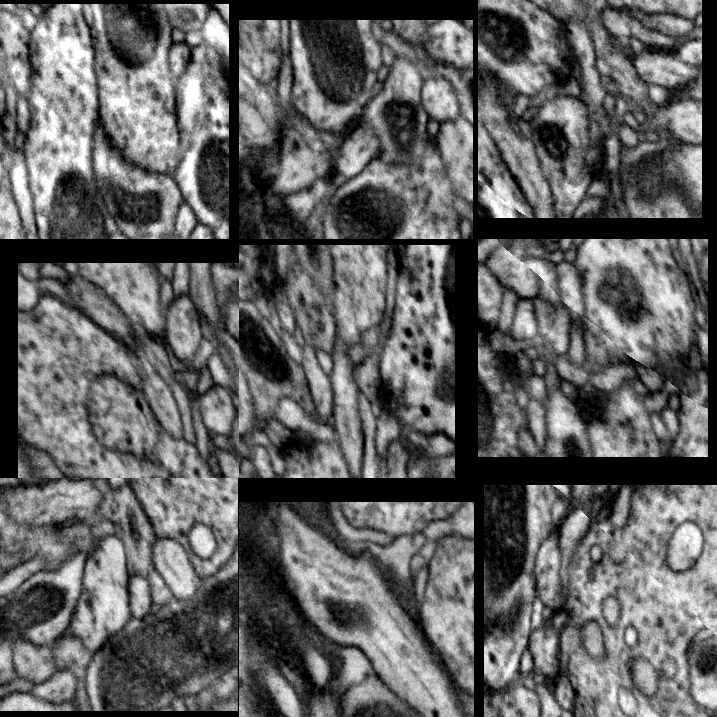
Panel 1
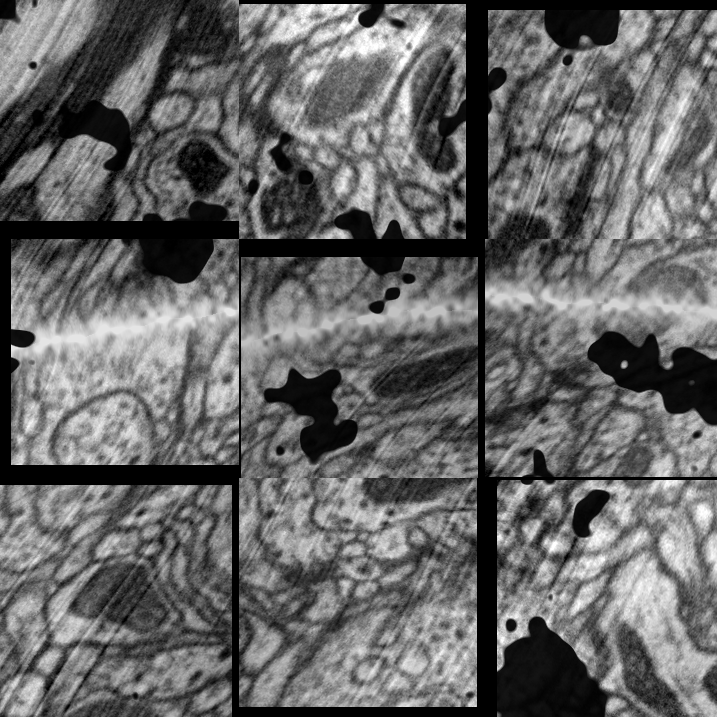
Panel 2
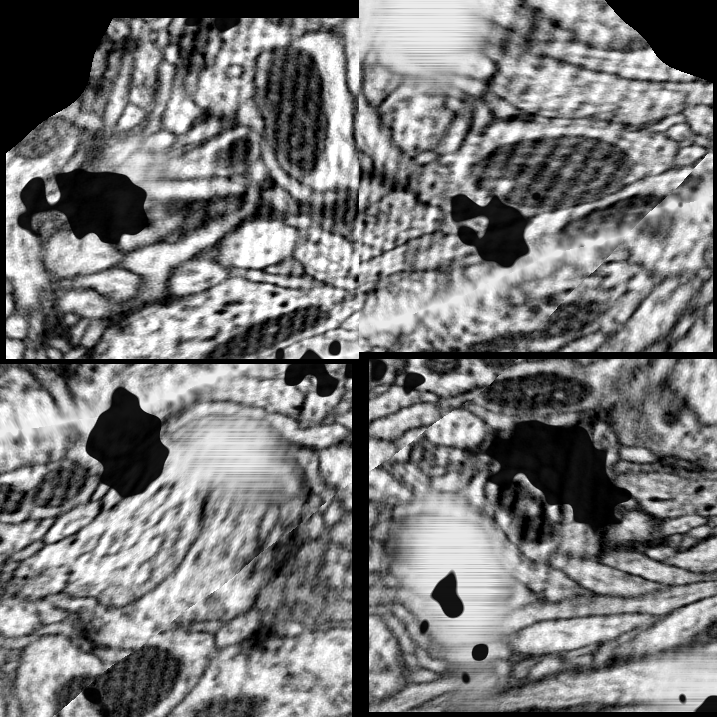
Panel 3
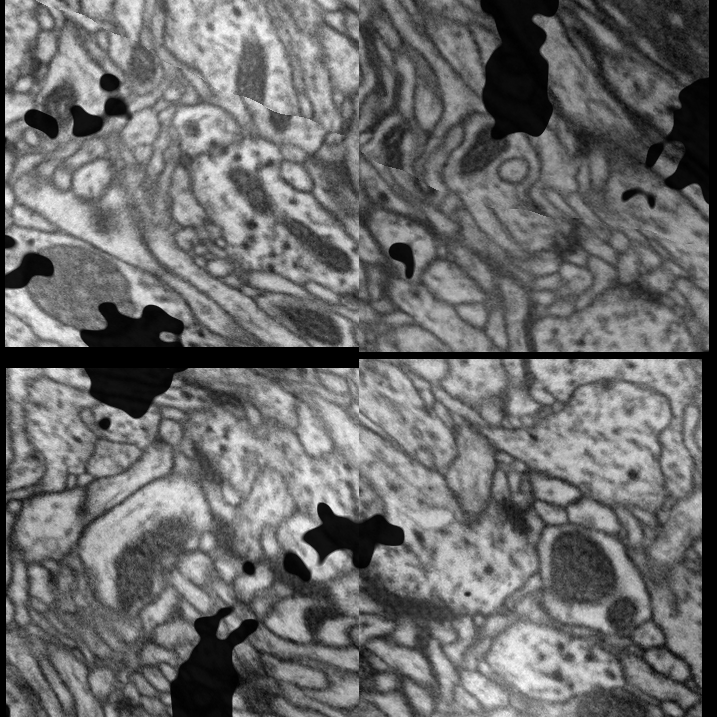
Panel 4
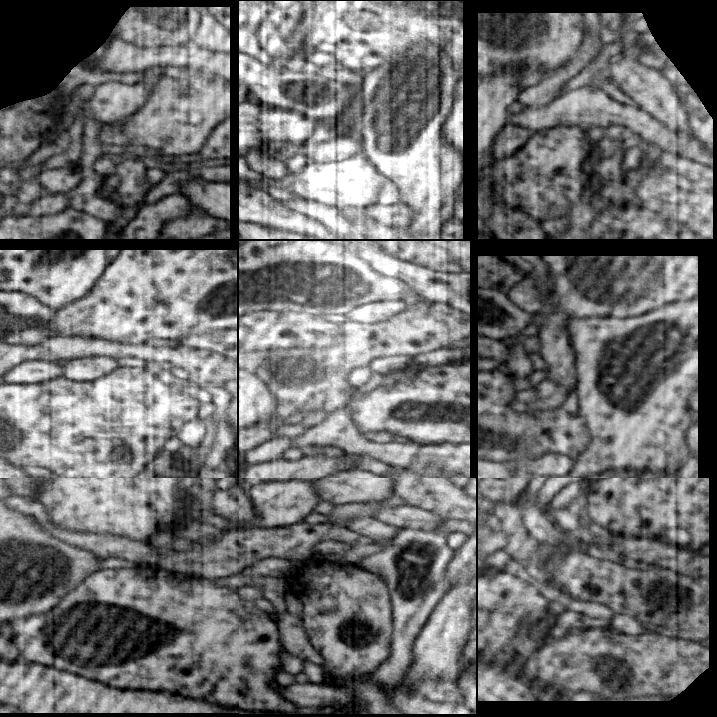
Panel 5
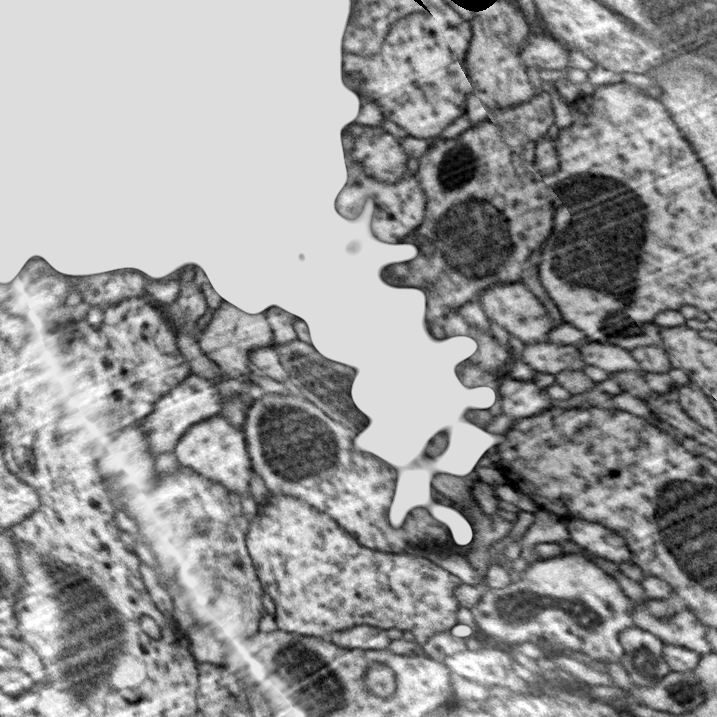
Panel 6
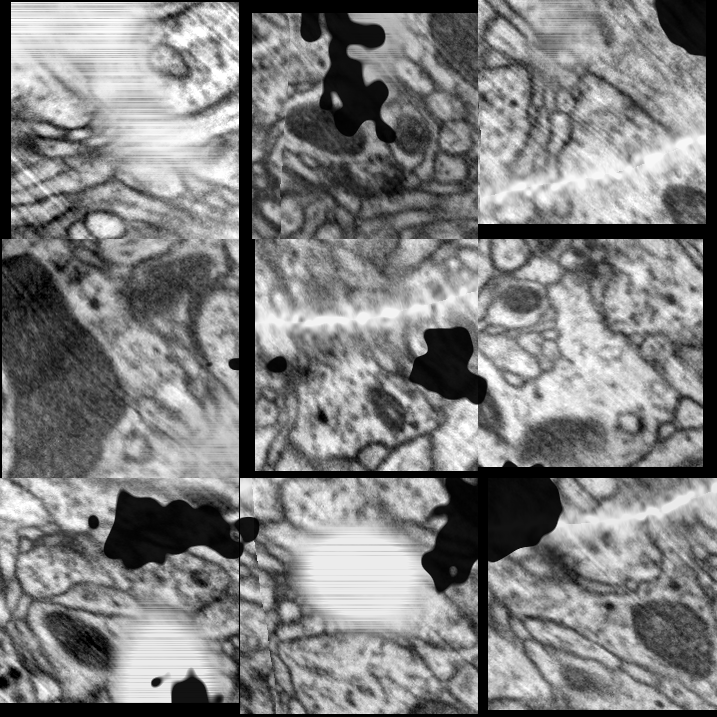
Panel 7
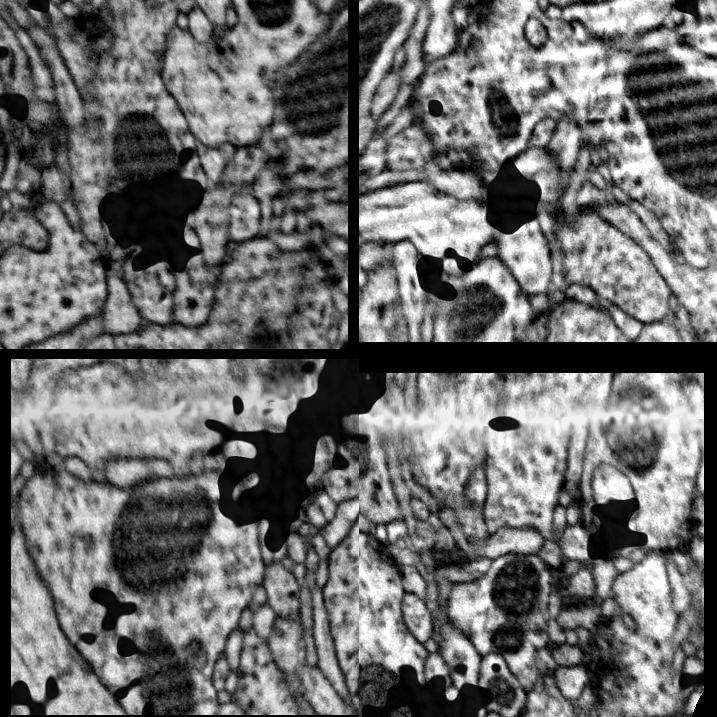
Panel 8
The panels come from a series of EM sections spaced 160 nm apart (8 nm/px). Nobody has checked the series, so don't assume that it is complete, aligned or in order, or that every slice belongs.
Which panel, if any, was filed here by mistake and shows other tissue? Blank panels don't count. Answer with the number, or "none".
none

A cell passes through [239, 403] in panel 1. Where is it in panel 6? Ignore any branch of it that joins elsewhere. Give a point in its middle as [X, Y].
[641, 232]

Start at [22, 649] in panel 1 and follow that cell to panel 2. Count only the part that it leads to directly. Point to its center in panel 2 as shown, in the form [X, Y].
[79, 658]

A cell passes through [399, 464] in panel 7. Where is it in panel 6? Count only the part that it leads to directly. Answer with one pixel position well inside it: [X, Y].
[195, 401]

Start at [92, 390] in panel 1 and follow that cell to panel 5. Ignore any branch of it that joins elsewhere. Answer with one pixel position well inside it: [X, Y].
[105, 431]

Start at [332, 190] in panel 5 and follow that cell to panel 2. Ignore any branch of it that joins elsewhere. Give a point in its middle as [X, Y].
[391, 544]

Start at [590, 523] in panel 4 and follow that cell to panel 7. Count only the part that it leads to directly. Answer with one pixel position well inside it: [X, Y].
[407, 71]

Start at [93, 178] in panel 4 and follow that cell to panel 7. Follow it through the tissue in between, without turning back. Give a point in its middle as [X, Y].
[506, 353]

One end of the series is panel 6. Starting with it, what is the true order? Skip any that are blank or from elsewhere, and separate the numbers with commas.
6, 8, 7, 5, 3, 4, 2, 1

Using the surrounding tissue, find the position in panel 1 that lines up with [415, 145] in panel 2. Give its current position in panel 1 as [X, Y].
[141, 218]

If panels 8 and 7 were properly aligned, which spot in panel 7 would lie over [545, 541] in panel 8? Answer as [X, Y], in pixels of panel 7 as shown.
[229, 629]

